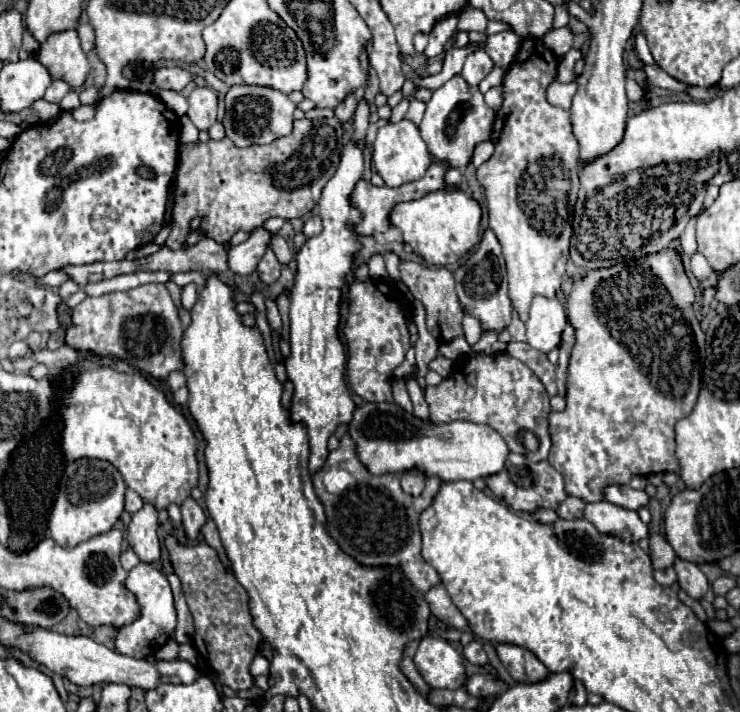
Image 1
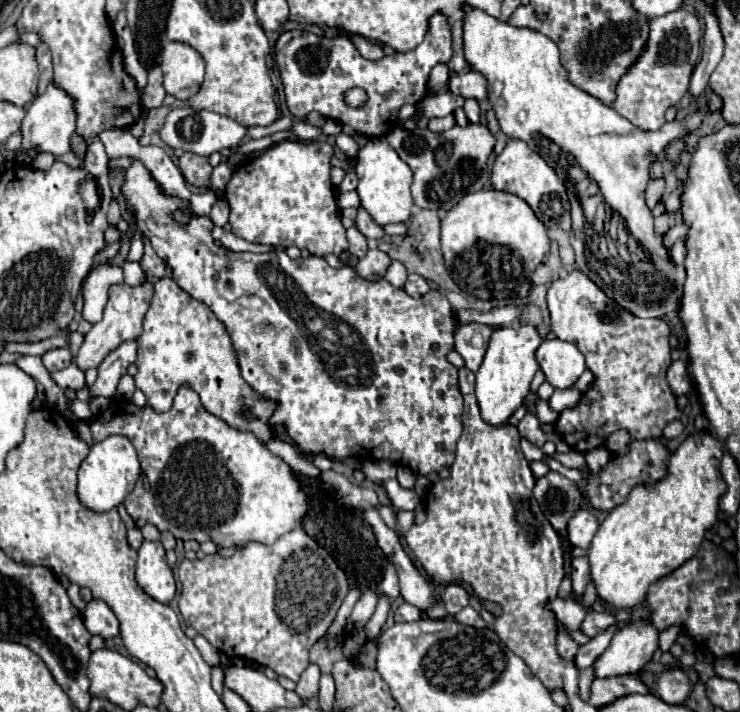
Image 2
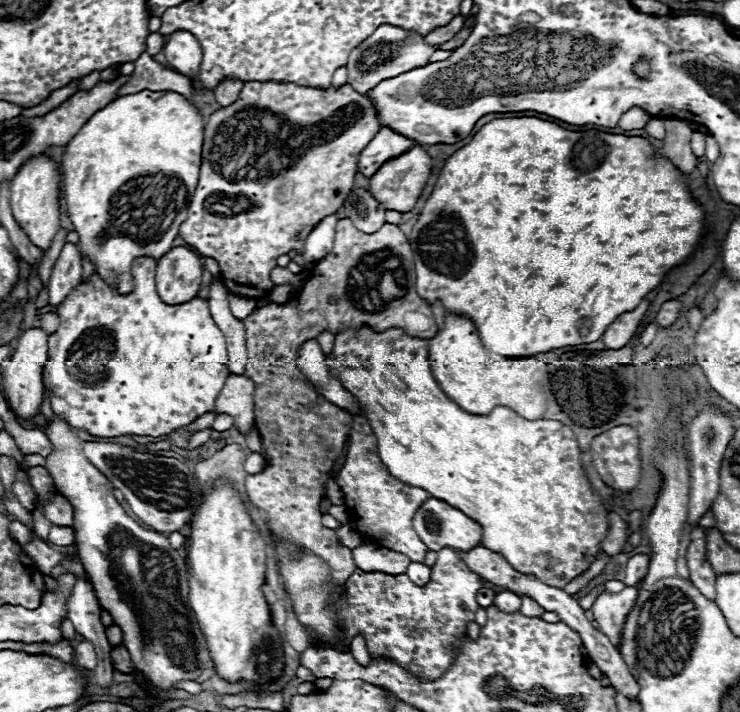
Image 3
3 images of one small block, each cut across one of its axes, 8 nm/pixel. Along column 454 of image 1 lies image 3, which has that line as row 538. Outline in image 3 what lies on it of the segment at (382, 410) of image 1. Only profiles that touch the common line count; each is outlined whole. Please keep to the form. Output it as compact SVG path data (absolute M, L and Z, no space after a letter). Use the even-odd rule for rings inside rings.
M428 498L418 508L412 524L428 550L434 552L446 546L464 552L480 546L482 526L438 498Z

